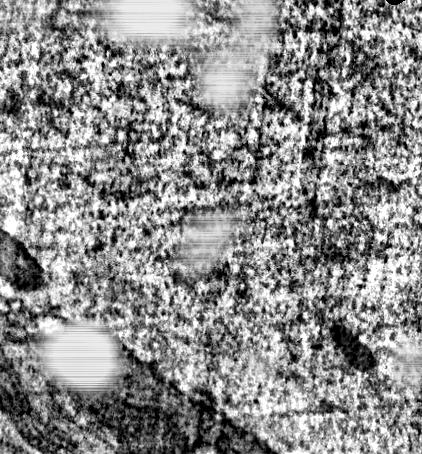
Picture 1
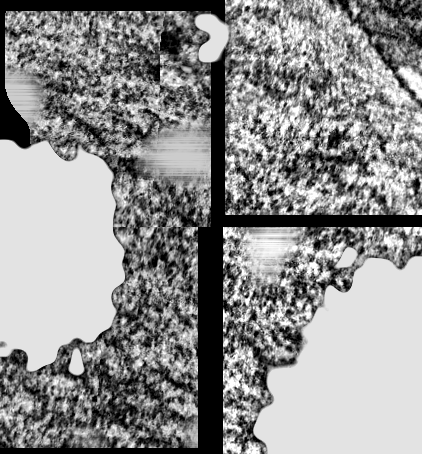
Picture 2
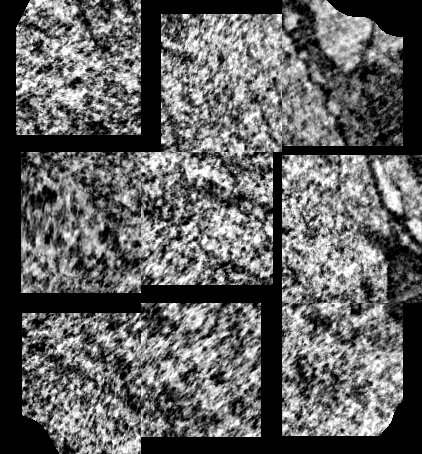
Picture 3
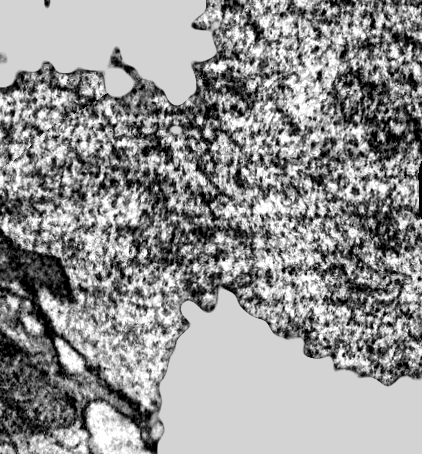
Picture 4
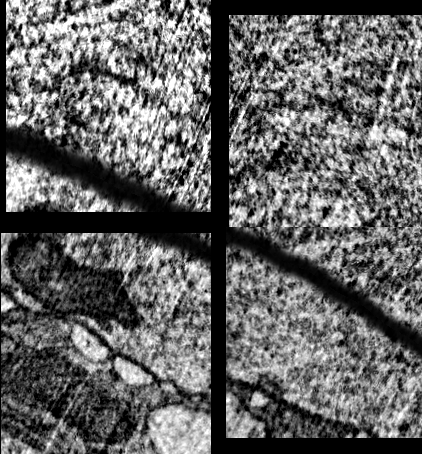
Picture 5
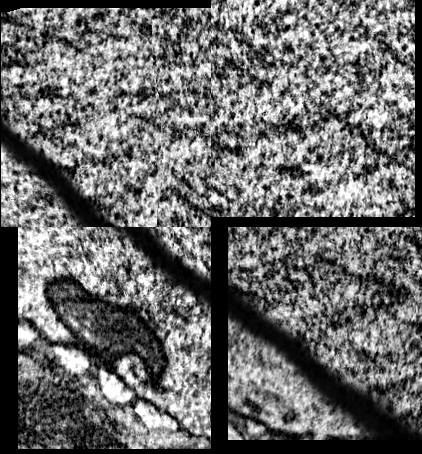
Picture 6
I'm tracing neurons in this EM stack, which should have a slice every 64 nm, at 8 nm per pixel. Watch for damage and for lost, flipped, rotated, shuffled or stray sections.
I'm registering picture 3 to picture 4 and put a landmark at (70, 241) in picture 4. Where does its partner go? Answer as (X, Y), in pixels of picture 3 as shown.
(334, 243)

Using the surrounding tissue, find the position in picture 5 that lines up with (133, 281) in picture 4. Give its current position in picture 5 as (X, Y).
(191, 276)

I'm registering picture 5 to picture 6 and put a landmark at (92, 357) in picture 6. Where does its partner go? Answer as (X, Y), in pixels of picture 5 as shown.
(68, 323)

